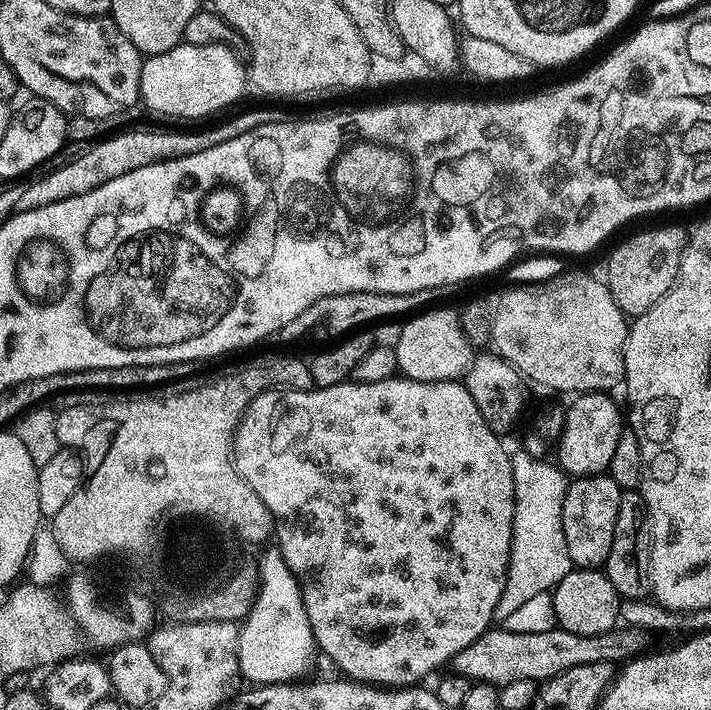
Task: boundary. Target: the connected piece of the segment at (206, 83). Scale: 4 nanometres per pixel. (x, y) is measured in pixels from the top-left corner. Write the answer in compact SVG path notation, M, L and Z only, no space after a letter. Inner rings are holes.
M183 42L162 54L147 57L140 65L140 99L143 107L164 116L177 116L180 120L196 120L211 112L220 112L227 104L232 104L246 88L246 68L240 65L241 57L226 46L194 46Z

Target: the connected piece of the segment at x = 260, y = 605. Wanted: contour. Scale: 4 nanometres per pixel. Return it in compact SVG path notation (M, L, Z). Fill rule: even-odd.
M272 546L259 553L258 587L251 608L239 625L238 662L240 676L253 685L290 684L299 681L312 668L312 659L318 656L316 639L306 614L300 584L286 566L279 547Z

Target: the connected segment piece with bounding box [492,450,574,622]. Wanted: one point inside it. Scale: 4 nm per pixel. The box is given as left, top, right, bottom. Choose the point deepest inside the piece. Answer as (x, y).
(539, 560)

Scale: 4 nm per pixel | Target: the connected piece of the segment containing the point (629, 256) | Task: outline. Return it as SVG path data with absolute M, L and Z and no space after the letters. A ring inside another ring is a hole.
M668 224L665 228L648 228L645 232L634 233L609 254L606 283L625 317L635 318L650 310L654 302L661 300L676 285L685 243L686 232L676 224Z

